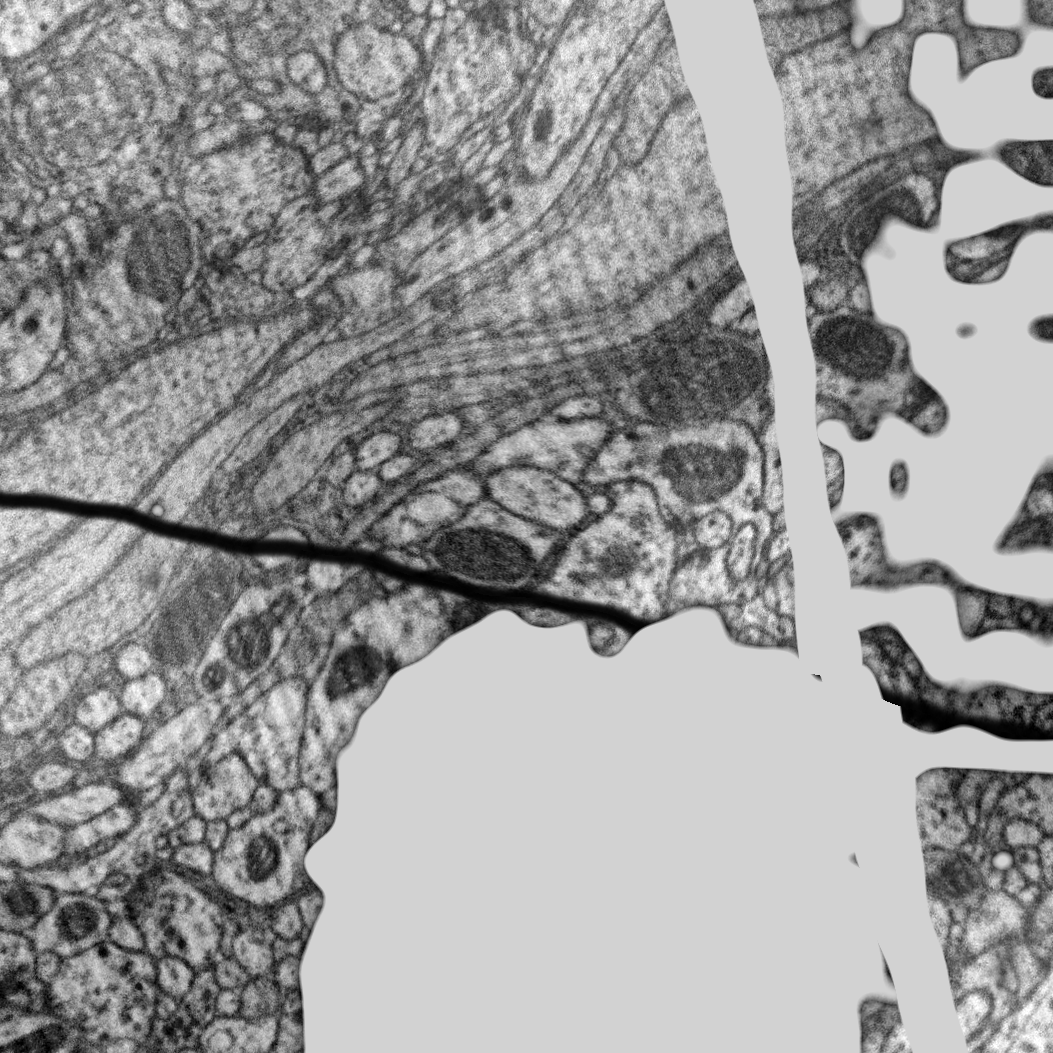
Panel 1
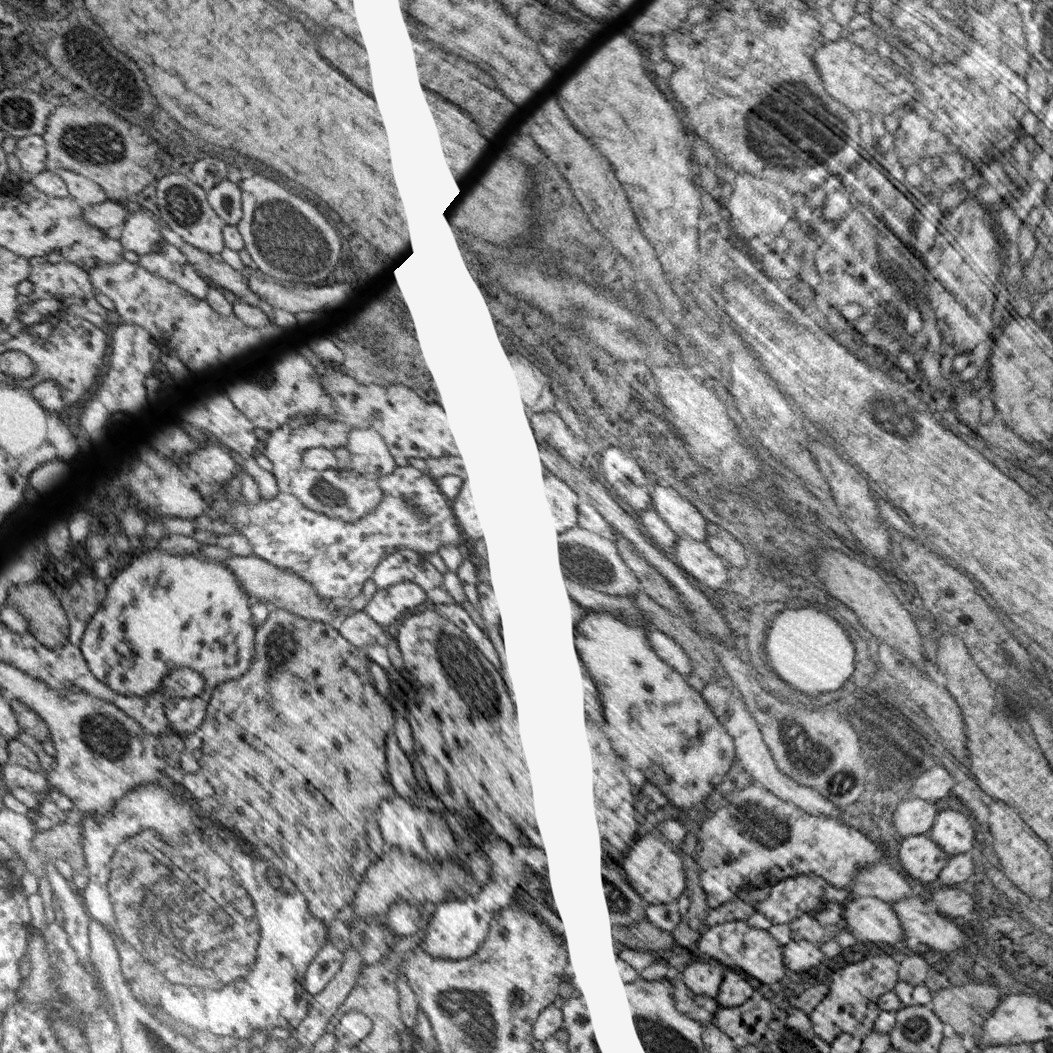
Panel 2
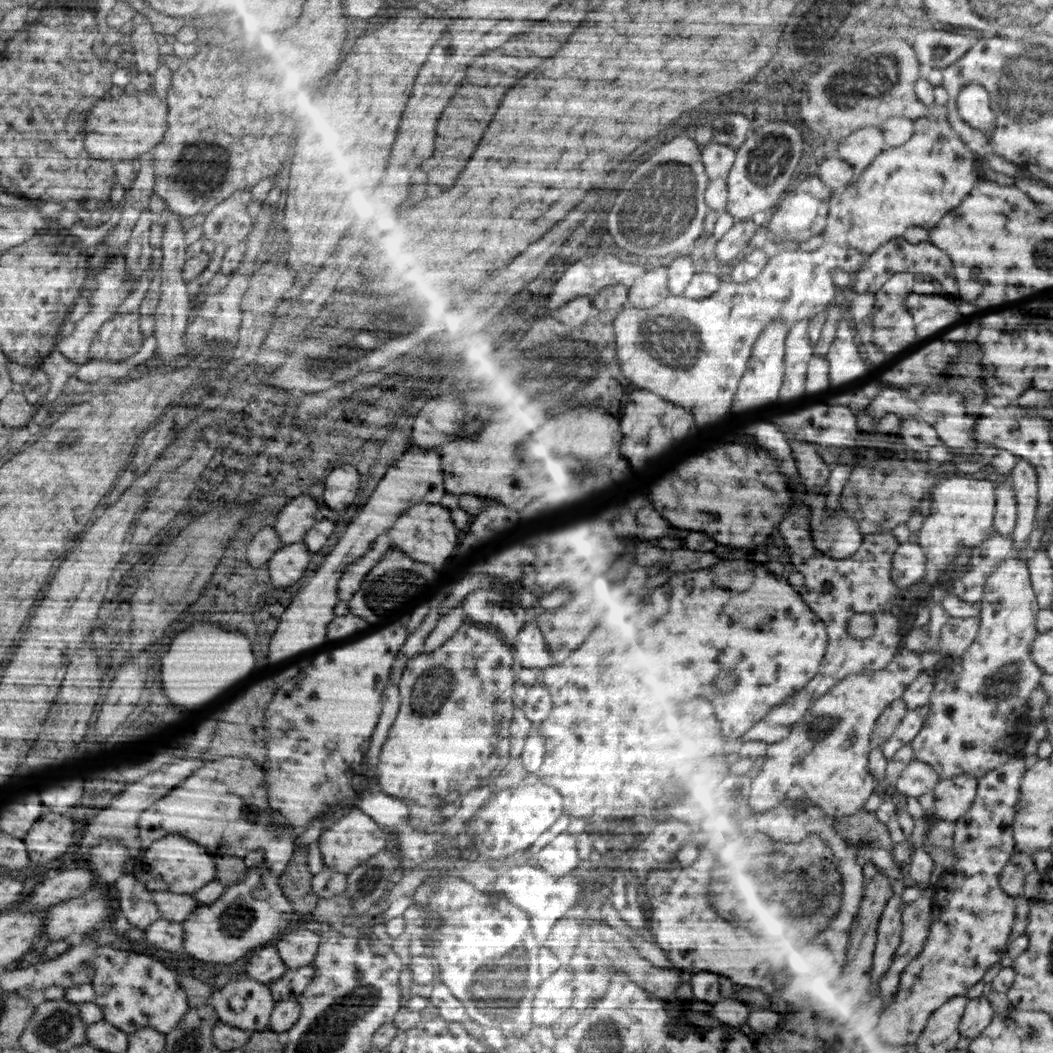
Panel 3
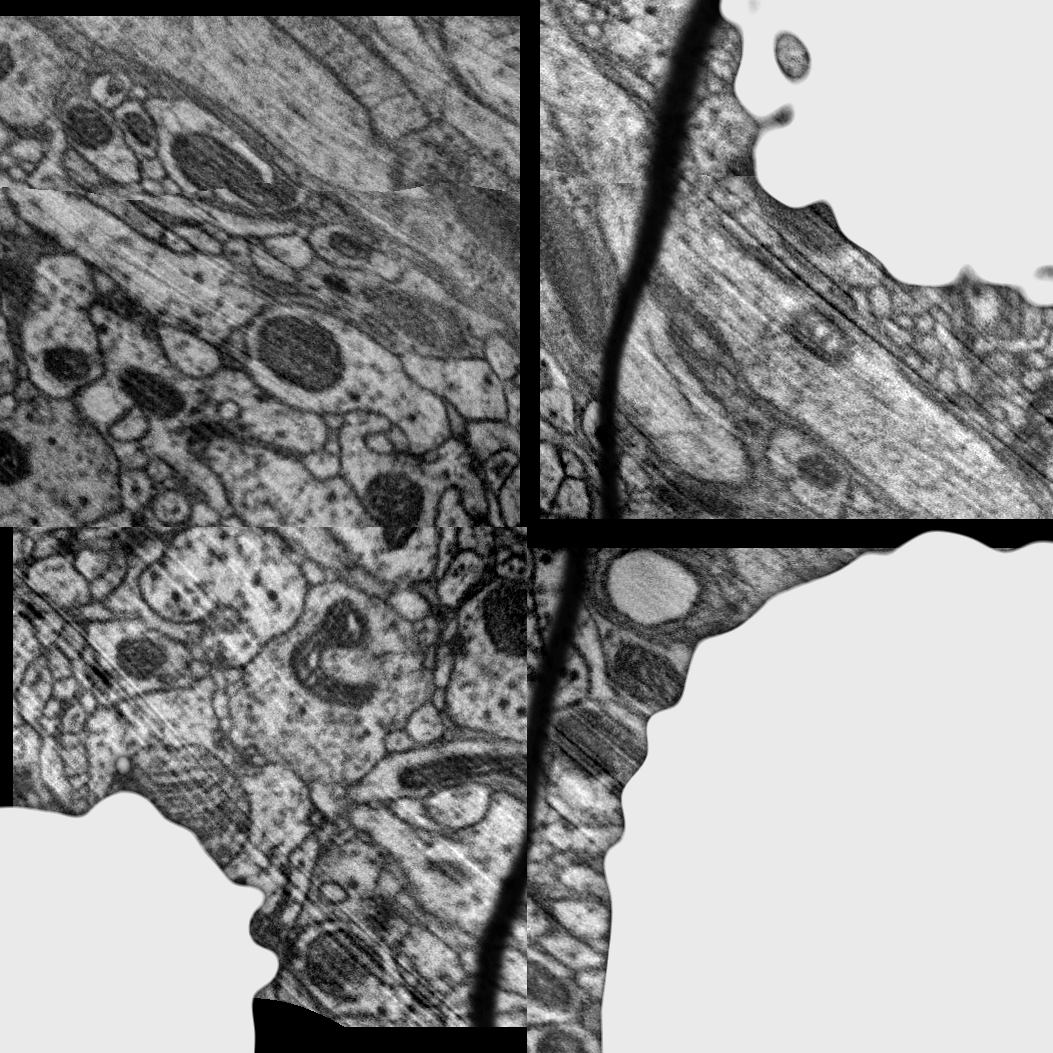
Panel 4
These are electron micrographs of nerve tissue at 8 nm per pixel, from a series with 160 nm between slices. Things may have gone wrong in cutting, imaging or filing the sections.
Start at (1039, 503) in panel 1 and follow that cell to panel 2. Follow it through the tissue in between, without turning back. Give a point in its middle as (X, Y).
(9, 432)

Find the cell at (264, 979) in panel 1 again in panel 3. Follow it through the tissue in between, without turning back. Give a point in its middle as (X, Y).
(264, 1048)

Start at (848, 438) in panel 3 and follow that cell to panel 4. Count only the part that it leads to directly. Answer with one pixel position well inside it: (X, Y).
(140, 378)

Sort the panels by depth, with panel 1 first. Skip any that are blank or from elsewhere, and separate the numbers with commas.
1, 3, 2, 4

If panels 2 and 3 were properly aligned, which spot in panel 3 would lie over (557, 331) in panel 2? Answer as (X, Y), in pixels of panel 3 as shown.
(405, 355)

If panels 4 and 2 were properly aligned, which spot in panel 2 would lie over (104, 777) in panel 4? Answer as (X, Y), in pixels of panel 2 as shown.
(99, 865)

